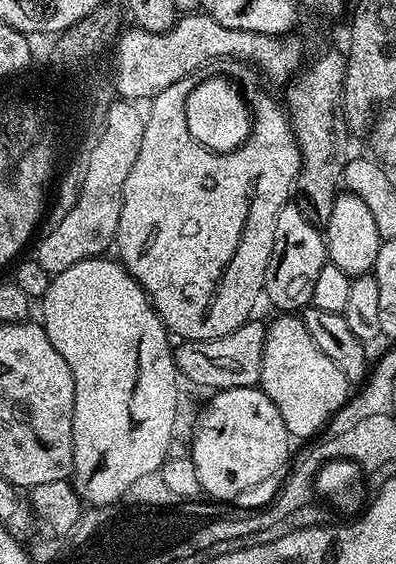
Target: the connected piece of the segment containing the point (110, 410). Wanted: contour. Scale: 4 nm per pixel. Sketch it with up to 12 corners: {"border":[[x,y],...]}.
{"border":[[119,259],[55,273],[71,479],[121,499],[168,459],[170,333]]}

